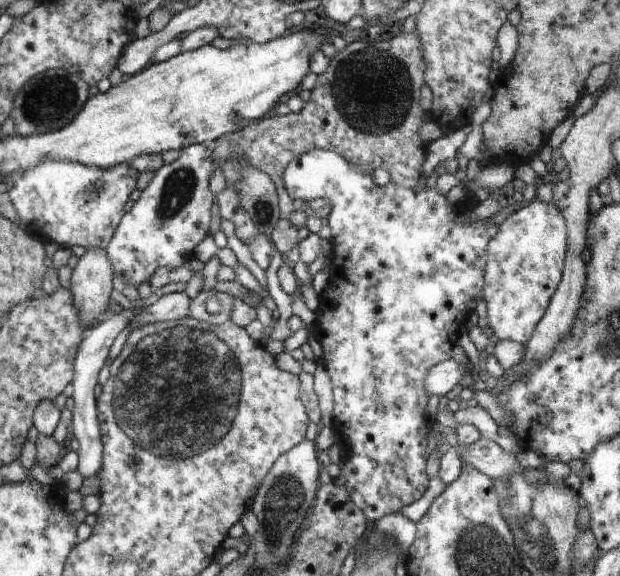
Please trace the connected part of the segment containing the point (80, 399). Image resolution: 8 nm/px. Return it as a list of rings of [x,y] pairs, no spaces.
[[[116,309],[116,312],[109,316],[108,320],[99,323],[95,328],[91,328],[84,335],[83,343],[77,348],[74,379],[73,379],[73,435],[77,438],[79,447],[77,454],[79,457],[78,469],[79,473],[85,478],[98,473],[102,466],[104,454],[103,440],[100,430],[100,423],[97,417],[95,385],[99,382],[101,368],[107,363],[109,348],[113,345],[113,341],[117,339],[117,335],[128,326],[131,321],[132,312],[125,309]]]

